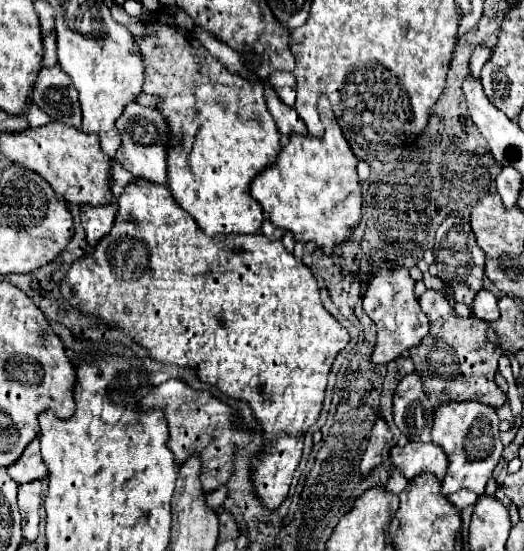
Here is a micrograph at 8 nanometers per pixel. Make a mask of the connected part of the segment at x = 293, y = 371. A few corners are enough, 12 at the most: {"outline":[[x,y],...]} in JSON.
{"outline":[[127,184],[61,296],[247,400],[279,506],[349,332],[311,270]]}

